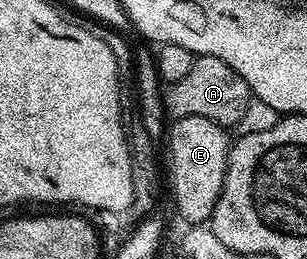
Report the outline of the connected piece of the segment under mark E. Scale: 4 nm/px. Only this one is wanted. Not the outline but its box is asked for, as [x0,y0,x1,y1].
[170,118,231,226]

